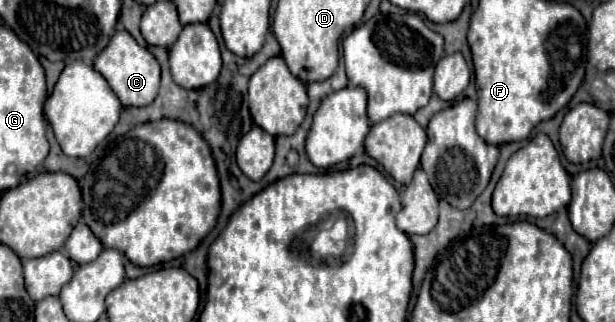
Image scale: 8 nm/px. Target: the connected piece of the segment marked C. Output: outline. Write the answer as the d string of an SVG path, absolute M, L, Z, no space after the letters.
M119 29L109 45L97 55L93 67L107 79L123 105L149 105L159 91L159 63L147 47L141 47L125 29Z

